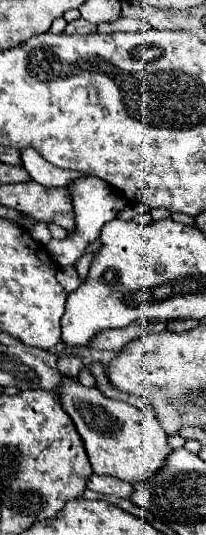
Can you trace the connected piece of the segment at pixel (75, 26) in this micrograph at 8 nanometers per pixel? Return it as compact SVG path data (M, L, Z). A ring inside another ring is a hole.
M77 19L77 21L71 21L67 23L65 27L65 33L95 33L97 31L97 25L85 21L85 19Z

